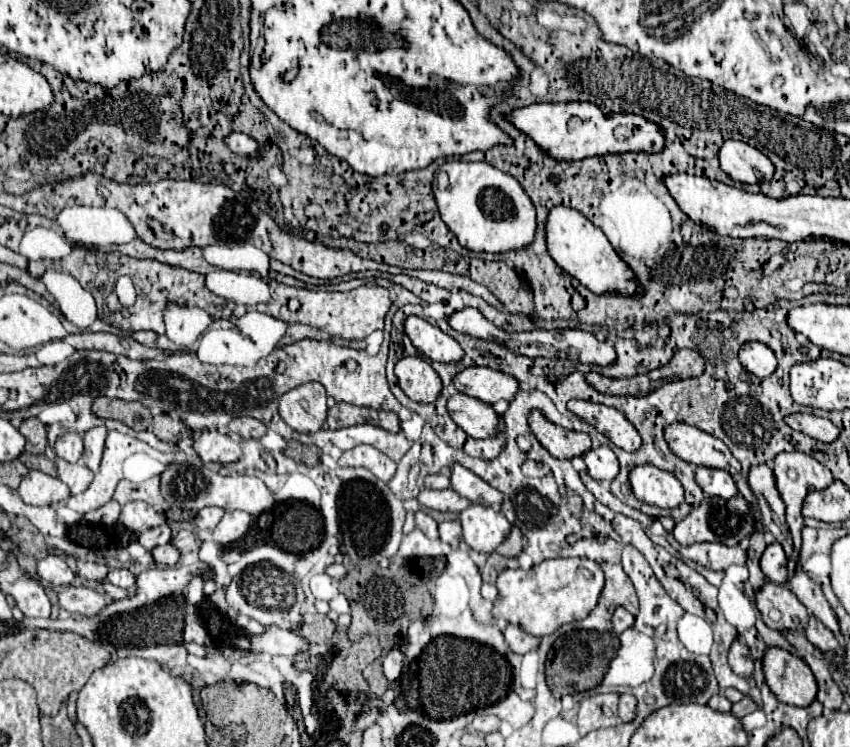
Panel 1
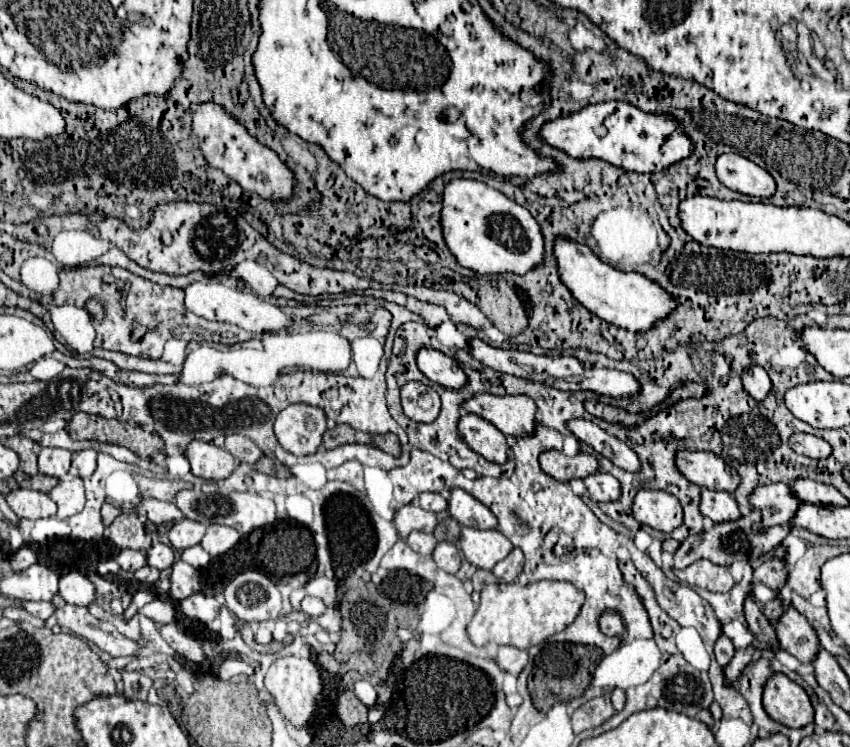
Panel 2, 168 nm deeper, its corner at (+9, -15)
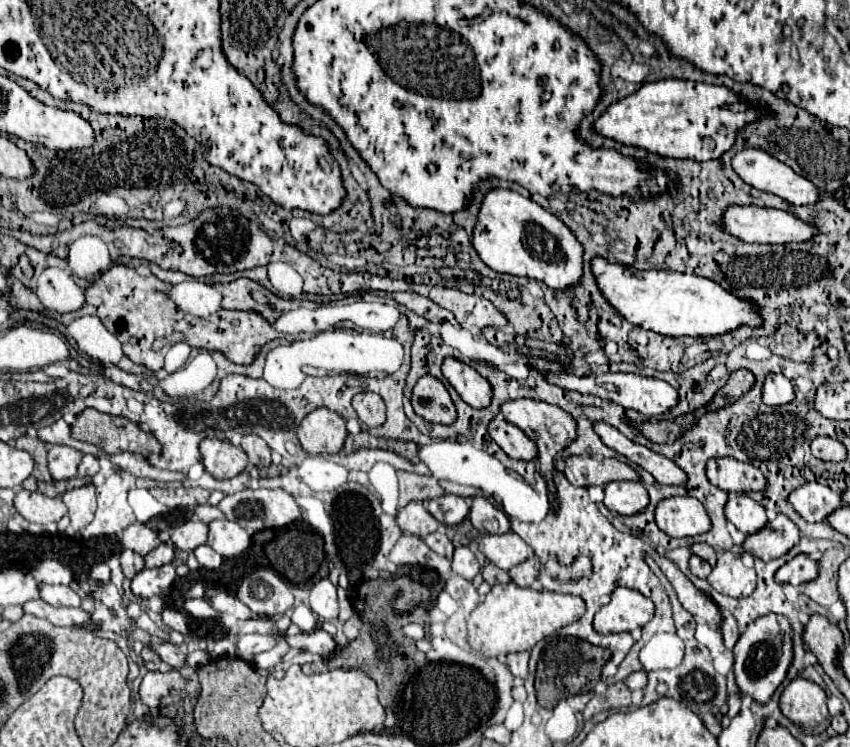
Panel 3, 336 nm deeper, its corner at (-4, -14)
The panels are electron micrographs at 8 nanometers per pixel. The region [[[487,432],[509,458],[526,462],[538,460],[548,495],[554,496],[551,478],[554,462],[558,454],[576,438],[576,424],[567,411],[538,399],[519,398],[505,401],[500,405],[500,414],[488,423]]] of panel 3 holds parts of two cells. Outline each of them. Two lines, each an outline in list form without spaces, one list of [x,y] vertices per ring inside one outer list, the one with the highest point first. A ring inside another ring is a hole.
[[[519,398],[505,401],[500,405],[500,414],[505,421],[519,427],[531,441],[534,441],[538,449],[538,460],[540,472],[544,481],[548,495],[553,497],[555,494],[553,480],[551,478],[554,469],[554,462],[560,452],[565,449],[576,438],[576,424],[573,417],[555,405],[550,405],[545,401],[530,398]]]
[[[497,414],[488,423],[487,432],[489,432],[489,436],[493,439],[493,442],[509,458],[526,462],[536,460],[538,449],[534,441],[531,441],[519,427],[515,427],[515,425],[511,425],[511,423],[505,421],[505,418],[501,414]]]

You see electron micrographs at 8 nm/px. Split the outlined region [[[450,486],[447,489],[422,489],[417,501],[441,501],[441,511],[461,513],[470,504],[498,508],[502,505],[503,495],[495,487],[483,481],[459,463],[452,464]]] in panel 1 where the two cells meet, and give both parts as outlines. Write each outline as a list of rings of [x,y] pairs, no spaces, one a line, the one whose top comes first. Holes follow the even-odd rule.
[[[459,463],[452,464],[450,487],[461,497],[465,497],[472,504],[486,505],[487,507],[498,508],[502,505],[503,495],[495,487],[483,481],[481,477],[472,473]]]
[[[452,487],[447,489],[432,490],[422,489],[418,494],[417,501],[441,501],[441,511],[453,511],[453,513],[461,513],[472,504],[469,499],[461,497]]]

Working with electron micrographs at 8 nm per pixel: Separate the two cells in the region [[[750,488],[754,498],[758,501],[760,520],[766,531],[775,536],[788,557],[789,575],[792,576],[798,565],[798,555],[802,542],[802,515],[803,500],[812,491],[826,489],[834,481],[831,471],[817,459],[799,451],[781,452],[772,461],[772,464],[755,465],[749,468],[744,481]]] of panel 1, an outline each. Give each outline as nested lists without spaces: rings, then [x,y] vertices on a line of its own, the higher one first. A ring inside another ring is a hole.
[[[799,451],[779,453],[773,459],[771,466],[774,475],[774,484],[776,484],[777,491],[783,503],[785,503],[786,522],[793,538],[794,553],[788,562],[789,575],[792,576],[795,567],[798,565],[798,555],[802,542],[801,531],[804,520],[802,515],[803,500],[807,497],[807,494],[812,493],[812,491],[829,487],[834,481],[834,477],[831,471],[829,471],[825,465],[819,463],[817,459]]]
[[[770,464],[755,465],[749,468],[744,481],[750,488],[754,498],[758,501],[760,520],[766,531],[770,531],[779,542],[788,559],[794,553],[793,538],[791,536],[785,516],[785,503],[779,495]]]

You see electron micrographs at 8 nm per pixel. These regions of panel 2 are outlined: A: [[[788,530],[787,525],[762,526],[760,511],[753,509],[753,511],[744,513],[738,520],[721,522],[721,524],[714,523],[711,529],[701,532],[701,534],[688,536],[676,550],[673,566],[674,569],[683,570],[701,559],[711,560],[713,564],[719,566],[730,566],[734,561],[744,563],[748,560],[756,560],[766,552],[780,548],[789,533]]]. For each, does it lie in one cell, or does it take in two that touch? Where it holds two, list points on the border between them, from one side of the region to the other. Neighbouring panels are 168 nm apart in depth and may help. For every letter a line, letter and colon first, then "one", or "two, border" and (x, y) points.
A: one

